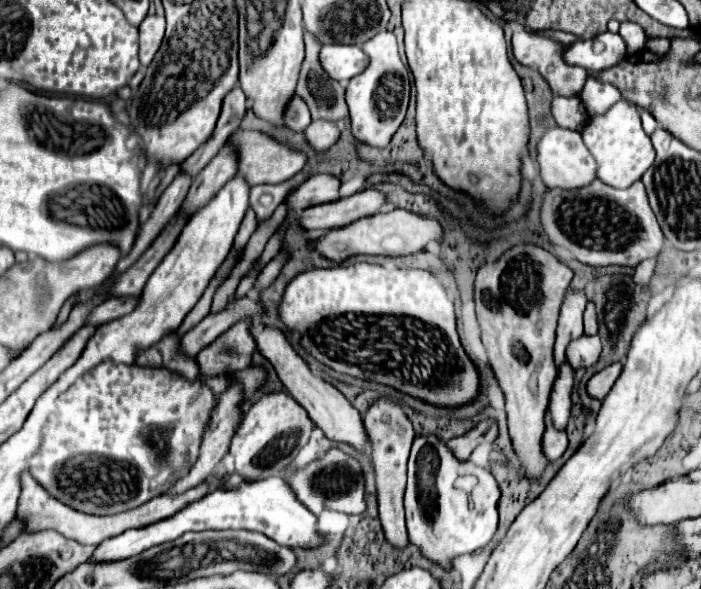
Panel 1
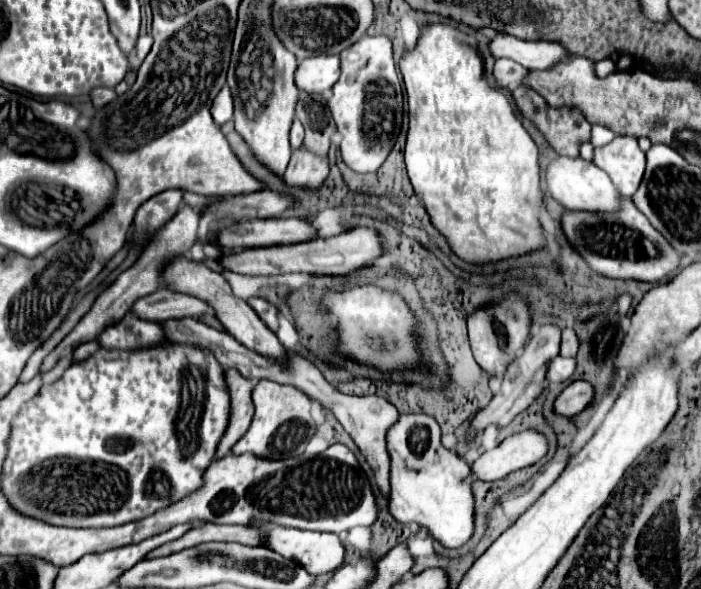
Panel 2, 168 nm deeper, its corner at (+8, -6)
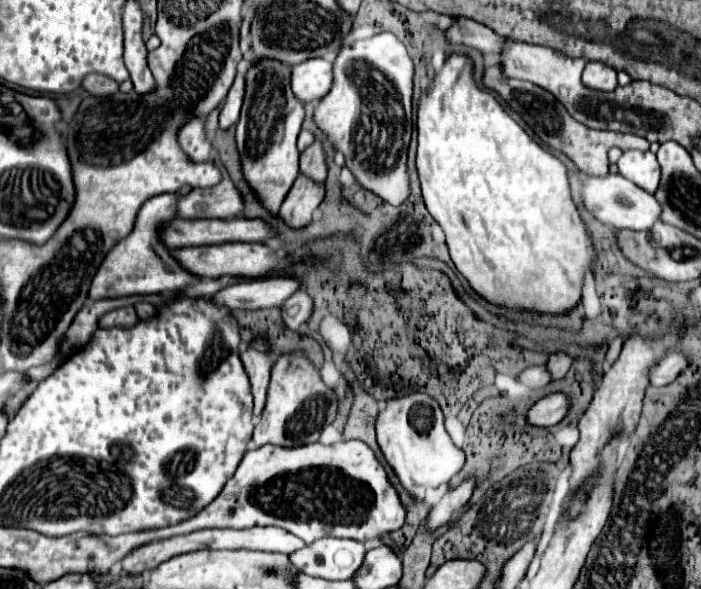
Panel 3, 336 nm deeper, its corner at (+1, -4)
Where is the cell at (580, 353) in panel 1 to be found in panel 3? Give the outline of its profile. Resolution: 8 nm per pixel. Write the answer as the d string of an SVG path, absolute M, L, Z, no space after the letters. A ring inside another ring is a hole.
M531 366L531 368L525 368L517 380L529 388L543 388L545 384L551 382L549 378L549 372L545 370L545 366Z

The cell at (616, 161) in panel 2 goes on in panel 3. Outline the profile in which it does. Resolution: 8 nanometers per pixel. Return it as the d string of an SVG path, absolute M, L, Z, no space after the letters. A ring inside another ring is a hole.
M641 150L623 152L617 166L627 180L637 184L645 192L655 192L655 188L659 188L661 170L653 152L641 152Z

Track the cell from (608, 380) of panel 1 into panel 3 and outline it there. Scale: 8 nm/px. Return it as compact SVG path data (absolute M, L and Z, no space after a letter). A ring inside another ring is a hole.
M549 394L541 400L537 400L529 412L527 412L527 422L533 426L555 426L563 420L565 412L569 408L569 400L563 394Z

